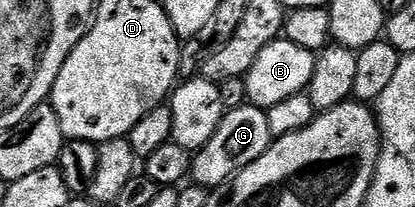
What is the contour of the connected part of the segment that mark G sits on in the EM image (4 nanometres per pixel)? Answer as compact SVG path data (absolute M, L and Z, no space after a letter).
M244 104L238 106L236 110L226 111L209 144L202 146L192 157L190 181L196 186L208 188L230 182L233 175L261 157L270 148L272 141L266 109Z

